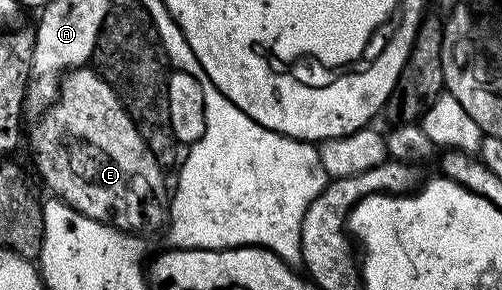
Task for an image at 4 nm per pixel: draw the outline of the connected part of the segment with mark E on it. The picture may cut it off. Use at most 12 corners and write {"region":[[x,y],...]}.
{"region":[[71,70],[30,130],[49,193],[135,236],[164,168],[116,92]]}

